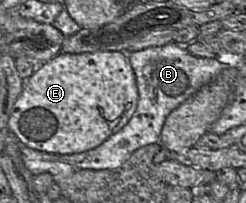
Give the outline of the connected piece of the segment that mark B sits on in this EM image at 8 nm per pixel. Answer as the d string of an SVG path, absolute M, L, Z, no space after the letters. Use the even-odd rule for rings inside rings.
M171 42L163 46L148 47L128 53L138 88L137 108L117 133L101 145L76 154L54 154L31 149L20 142L23 162L33 175L50 173L56 178L65 178L79 170L114 170L119 168L138 149L161 143L161 131L167 116L203 86L211 83L228 67L228 60L196 57L191 55L187 45Z

